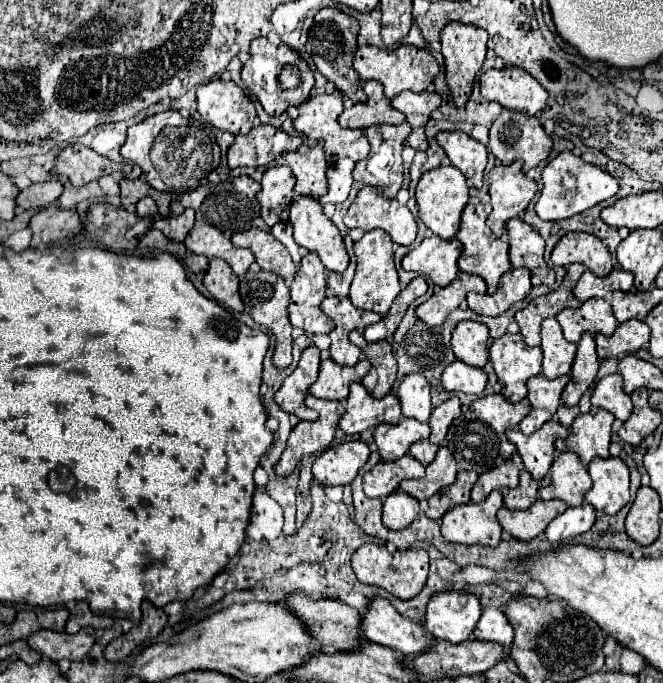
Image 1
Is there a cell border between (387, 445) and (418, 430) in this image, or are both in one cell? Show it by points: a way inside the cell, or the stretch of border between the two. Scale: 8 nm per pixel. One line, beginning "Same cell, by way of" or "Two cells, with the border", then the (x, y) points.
Same cell, by way of (400, 434)

